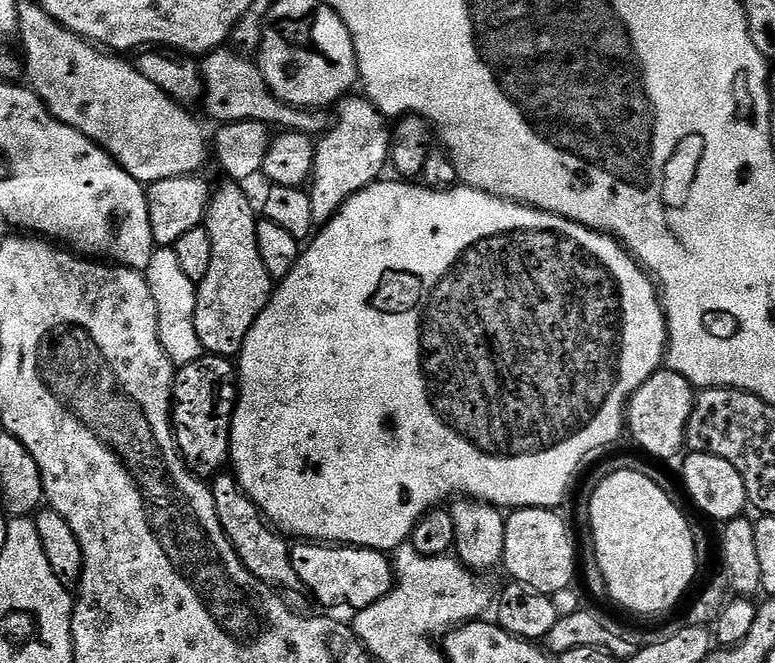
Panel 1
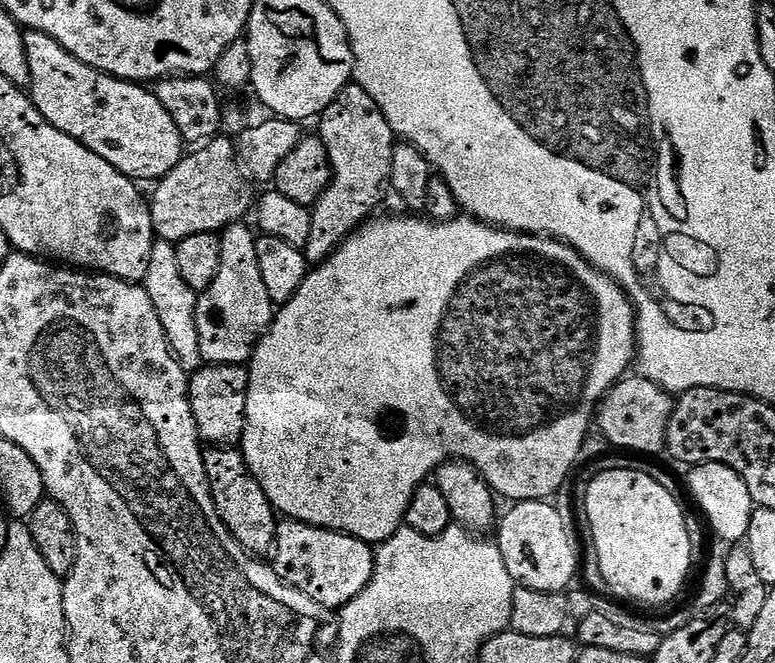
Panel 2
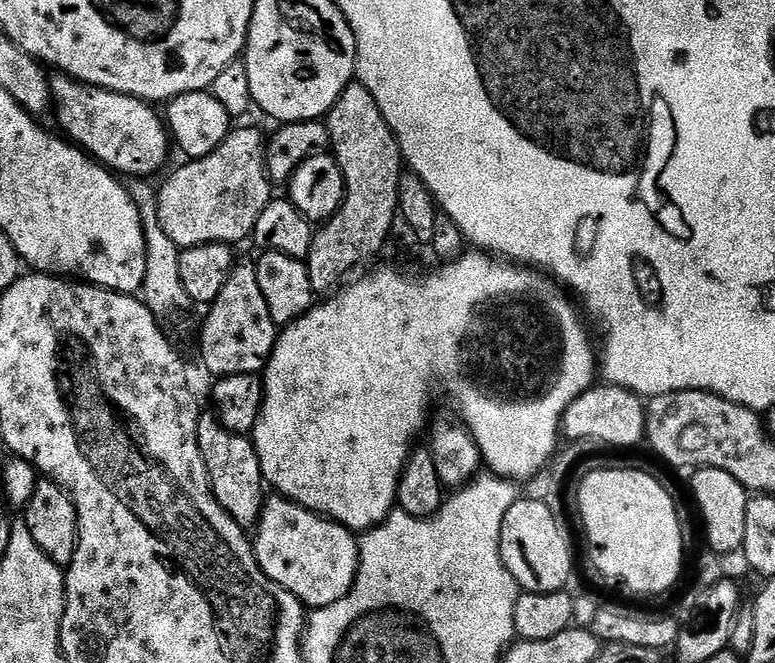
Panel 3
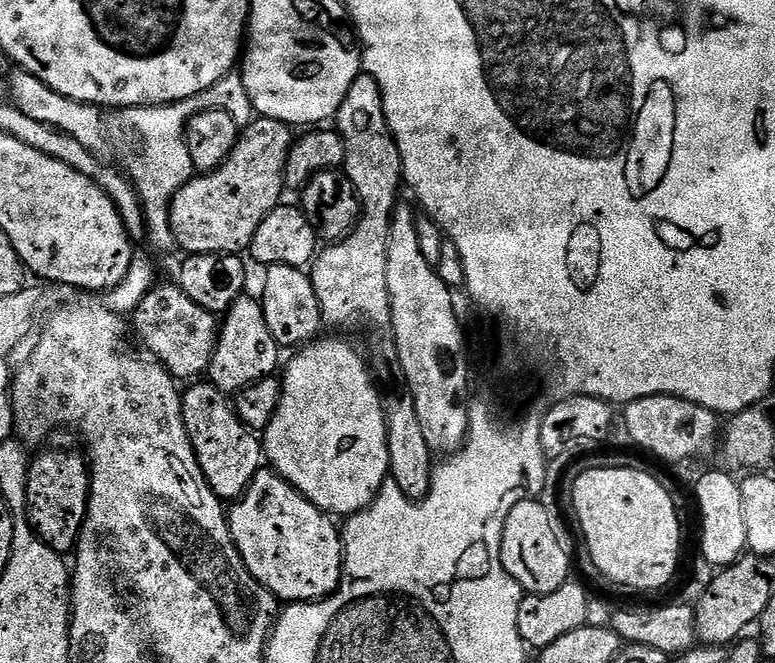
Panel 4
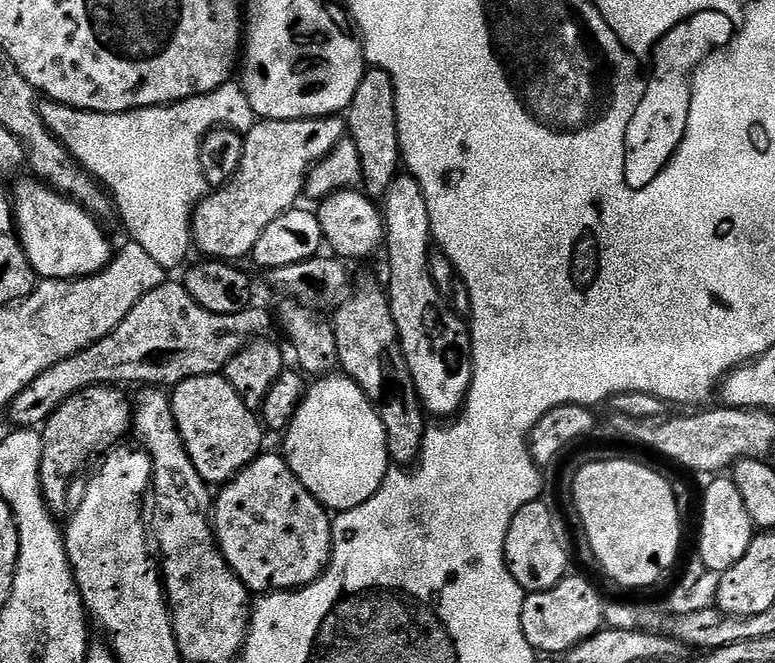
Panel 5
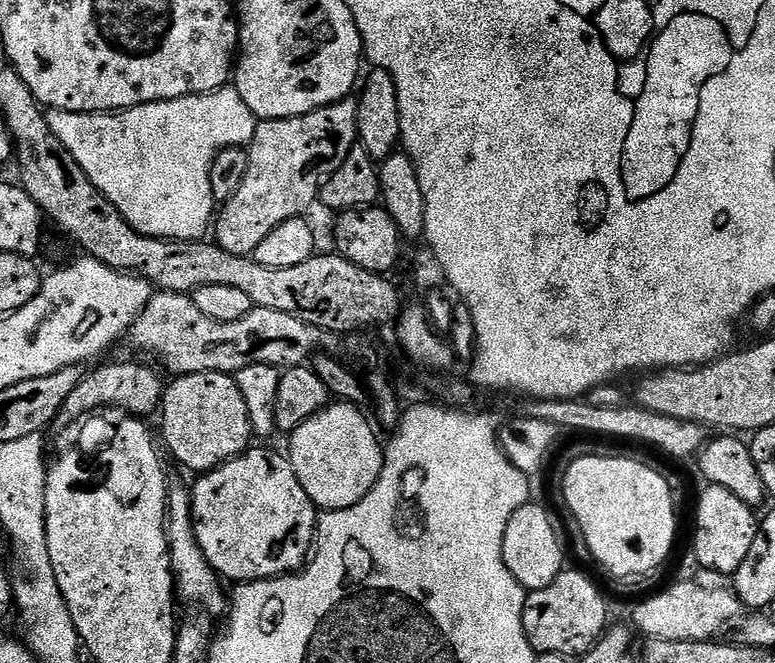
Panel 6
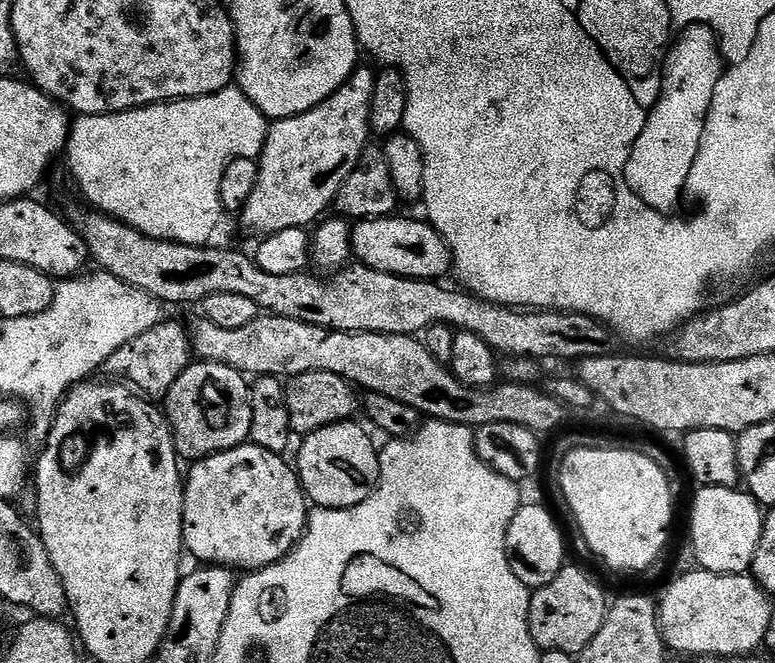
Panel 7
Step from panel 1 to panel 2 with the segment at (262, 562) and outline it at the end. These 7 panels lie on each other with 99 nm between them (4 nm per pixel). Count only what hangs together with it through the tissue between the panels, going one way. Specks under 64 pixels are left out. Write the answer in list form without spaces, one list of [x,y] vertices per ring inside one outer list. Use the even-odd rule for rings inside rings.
[[[208,446],[203,449],[204,469],[214,498],[214,506],[230,534],[254,557],[268,558],[276,546],[276,507],[266,498],[266,490],[248,468],[243,451],[236,446]]]

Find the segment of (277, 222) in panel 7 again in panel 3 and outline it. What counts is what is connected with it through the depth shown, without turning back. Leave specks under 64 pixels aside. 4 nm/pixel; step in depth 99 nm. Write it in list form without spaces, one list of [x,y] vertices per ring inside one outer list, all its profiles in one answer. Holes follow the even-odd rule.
[[[233,127],[228,136],[214,150],[214,154],[206,154],[206,158],[188,160],[165,182],[159,185],[158,195],[154,207],[158,210],[158,218],[162,222],[162,230],[173,240],[181,250],[202,246],[210,242],[219,244],[239,245],[239,240],[247,241],[252,235],[254,226],[258,226],[258,218],[262,210],[274,198],[274,185],[268,178],[266,170],[265,133],[256,128]]]

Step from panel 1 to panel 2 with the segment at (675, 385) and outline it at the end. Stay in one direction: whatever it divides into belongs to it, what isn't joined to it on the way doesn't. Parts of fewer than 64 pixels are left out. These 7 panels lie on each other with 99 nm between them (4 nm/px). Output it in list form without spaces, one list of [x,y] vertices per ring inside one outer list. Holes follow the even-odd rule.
[[[632,375],[618,381],[599,405],[598,432],[600,428],[601,434],[616,450],[627,450],[632,454],[663,453],[668,443],[668,423],[672,417],[673,397],[645,376]]]

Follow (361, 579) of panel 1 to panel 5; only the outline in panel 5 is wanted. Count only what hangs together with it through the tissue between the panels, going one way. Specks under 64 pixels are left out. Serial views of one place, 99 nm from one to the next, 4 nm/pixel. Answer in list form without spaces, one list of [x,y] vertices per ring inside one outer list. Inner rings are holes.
[[[283,455],[257,456],[250,466],[243,468],[217,492],[220,493],[215,493],[210,513],[216,545],[249,593],[290,592],[304,588],[328,569],[332,557],[332,520],[324,505],[308,493],[302,482],[298,482]]]

